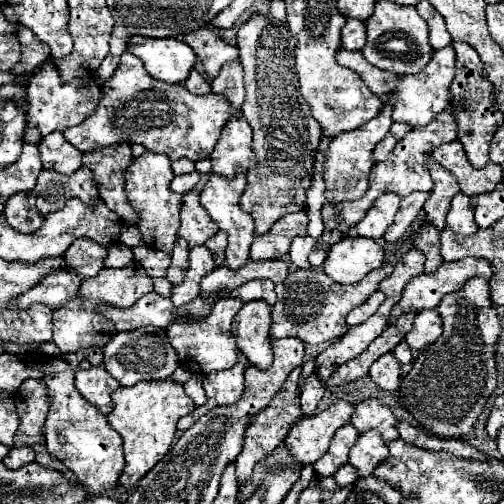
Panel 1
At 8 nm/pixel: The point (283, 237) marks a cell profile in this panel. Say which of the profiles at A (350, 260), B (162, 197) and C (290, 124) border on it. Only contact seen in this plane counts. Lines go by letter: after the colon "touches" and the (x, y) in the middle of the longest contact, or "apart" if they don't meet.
A: apart
B: apart
C: touches (279, 218)

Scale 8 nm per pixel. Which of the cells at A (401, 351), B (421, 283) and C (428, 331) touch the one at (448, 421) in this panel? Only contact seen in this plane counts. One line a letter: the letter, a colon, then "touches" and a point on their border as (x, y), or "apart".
A: touches (413, 360)
B: touches (462, 287)
C: touches (440, 333)

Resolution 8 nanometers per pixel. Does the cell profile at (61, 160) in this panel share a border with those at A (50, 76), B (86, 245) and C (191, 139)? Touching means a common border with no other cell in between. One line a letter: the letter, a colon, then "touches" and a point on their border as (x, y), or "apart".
A: touches (53, 131)
B: apart
C: touches (72, 143)

